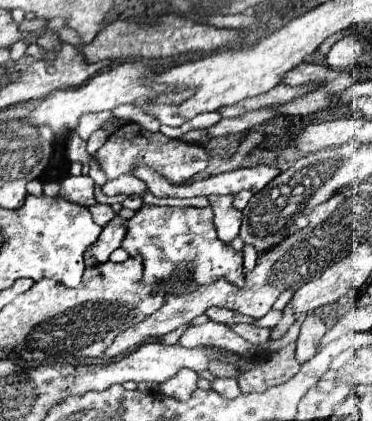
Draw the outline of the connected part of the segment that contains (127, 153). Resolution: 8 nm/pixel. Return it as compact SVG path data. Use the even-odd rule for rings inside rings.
M126 123L120 129L116 129L108 141L98 149L96 159L100 163L100 167L104 169L108 179L116 179L118 175L130 173L130 169L136 163L144 163L156 171L160 171L170 183L186 183L188 179L192 179L196 173L204 171L212 159L212 155L208 155L208 149L204 145L196 145L196 143L184 143L180 139L170 139L166 135L158 133L150 133L146 129L142 129L136 123ZM152 163L162 163L160 165L152 165Z

